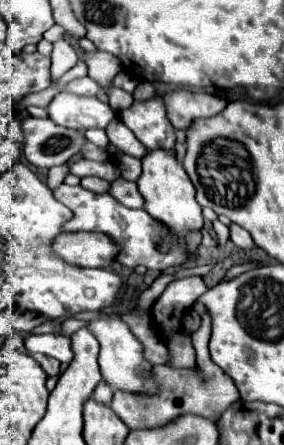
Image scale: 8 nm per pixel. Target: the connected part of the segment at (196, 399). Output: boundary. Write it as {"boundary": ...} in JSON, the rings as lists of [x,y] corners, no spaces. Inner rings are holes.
{"boundary":[[[209,314],[203,316],[201,328],[197,332],[193,332],[193,346],[197,352],[197,366],[191,370],[183,370],[183,368],[171,368],[171,366],[155,366],[151,370],[153,378],[159,384],[157,392],[123,392],[123,390],[111,390],[109,384],[99,382],[99,386],[95,388],[95,400],[109,404],[111,400],[111,408],[115,414],[119,414],[119,418],[131,428],[159,428],[163,424],[169,424],[173,420],[177,420],[183,414],[195,414],[195,416],[203,416],[211,422],[217,422],[217,418],[233,404],[239,400],[239,392],[233,384],[233,380],[211,360],[209,356],[209,334],[211,334],[211,324],[209,324]]]}

